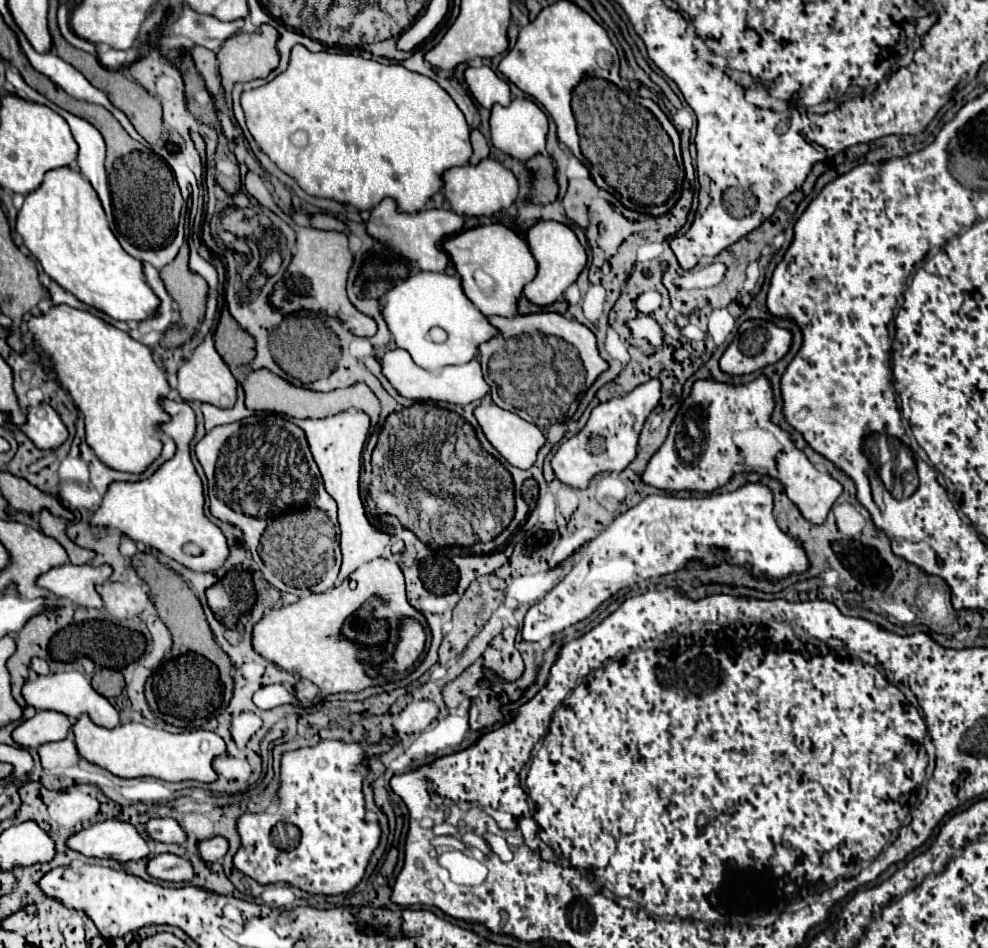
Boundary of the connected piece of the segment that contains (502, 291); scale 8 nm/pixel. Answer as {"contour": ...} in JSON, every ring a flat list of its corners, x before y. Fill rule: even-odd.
{"contour":[[483,224,483,226,475,226,469,230,463,230,451,238,447,238,441,248,449,254,459,278,461,278,461,286,465,296,485,314,485,316,505,316,505,318,513,318,517,314,517,300,523,294,523,288,527,282,531,282,537,274,537,262,527,246,527,242,523,238,519,238,511,228,503,226,503,224],[481,268,483,272,487,272,489,276,495,278,497,286,493,296,485,296,481,294,481,290,477,288,475,280,473,280,473,272]]}

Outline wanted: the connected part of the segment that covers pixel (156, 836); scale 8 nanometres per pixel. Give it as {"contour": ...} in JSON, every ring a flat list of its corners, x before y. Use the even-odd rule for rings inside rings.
{"contour":[[173,818,149,820,145,824,145,832,151,840,157,840,157,842,177,842,177,844,185,842,185,832]]}

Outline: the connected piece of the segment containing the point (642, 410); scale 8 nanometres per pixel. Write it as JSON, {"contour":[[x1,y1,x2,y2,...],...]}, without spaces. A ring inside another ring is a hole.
{"contour":[[653,378,647,384,637,386,627,396,613,398,613,400,593,408,585,428,577,436,563,442,551,460,553,472,559,478,559,482,563,482,571,488,577,488,577,490,585,490,589,486,589,482,593,480,593,476,597,476,601,472,625,470,637,454,639,432,641,432,643,422,649,416,649,412,659,404,659,396,661,396,661,384,659,384,659,380]]}

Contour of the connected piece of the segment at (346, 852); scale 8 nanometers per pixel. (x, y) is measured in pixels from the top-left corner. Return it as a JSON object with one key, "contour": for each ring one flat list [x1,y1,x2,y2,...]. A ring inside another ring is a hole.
{"contour":[[323,740,313,748,283,754,279,808,275,814,243,814,237,820,241,848,233,856,233,866,259,884,287,882,321,896,337,896,353,890,363,878,367,862,381,838,379,824,365,822,361,782,367,766,361,762,365,756,383,754,391,744,391,740,381,740,379,744],[281,822,293,826,297,834,285,840,283,836,273,836,273,828]]}

